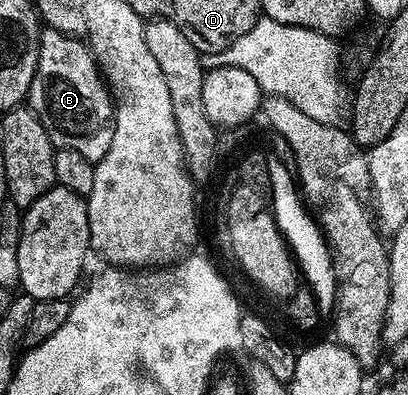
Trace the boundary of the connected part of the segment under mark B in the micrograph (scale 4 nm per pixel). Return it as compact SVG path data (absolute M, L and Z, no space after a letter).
M42 30L37 75L29 86L27 103L58 144L83 153L94 165L107 153L113 136L115 108L101 69L80 38Z

